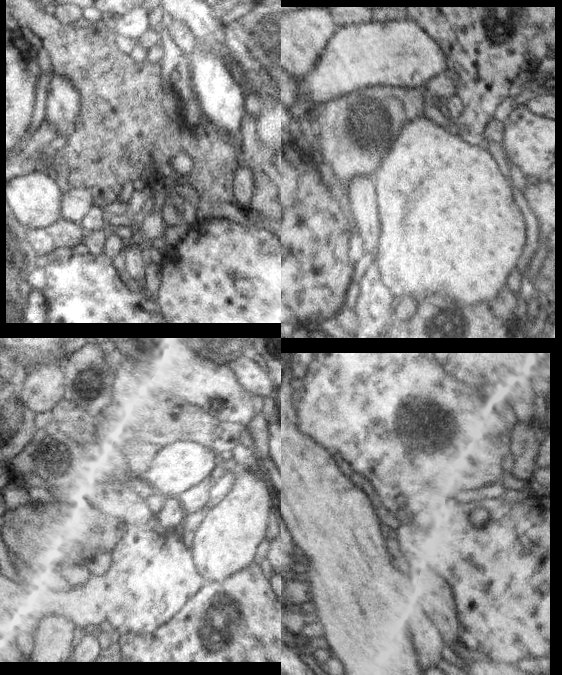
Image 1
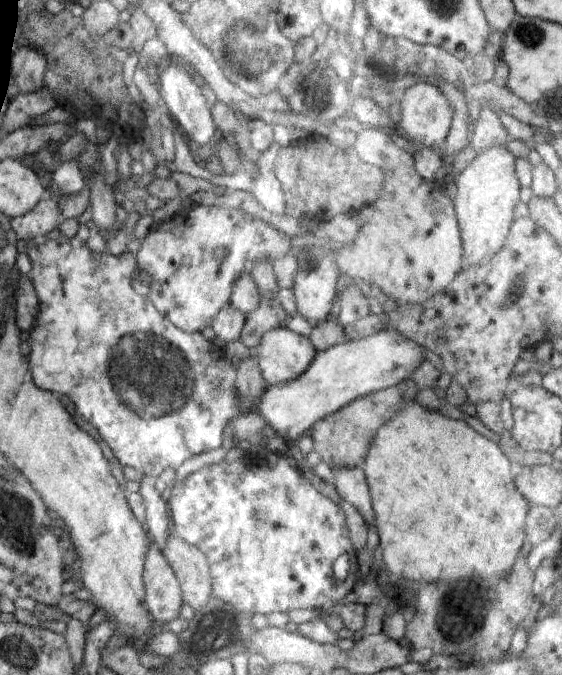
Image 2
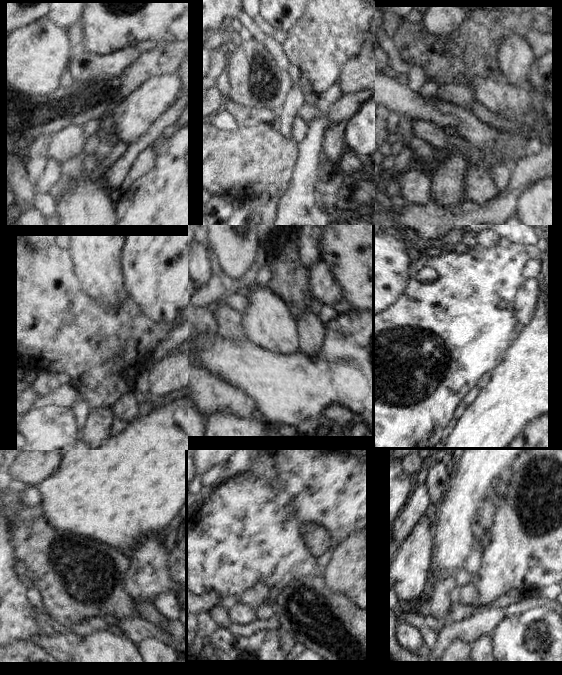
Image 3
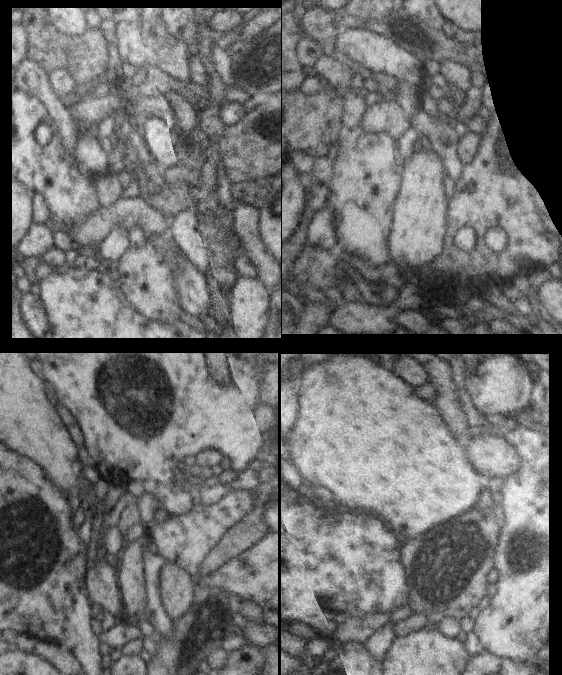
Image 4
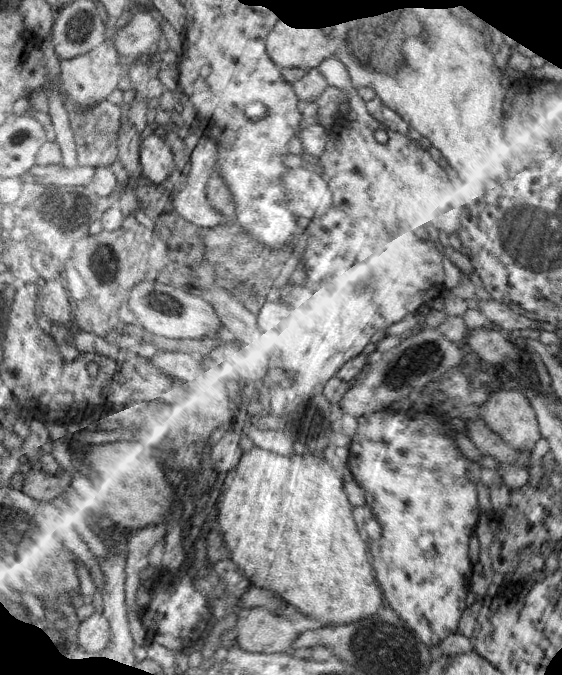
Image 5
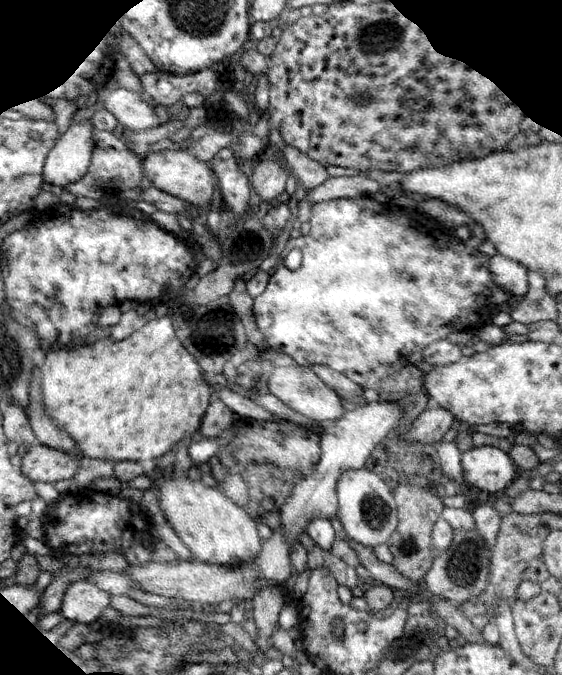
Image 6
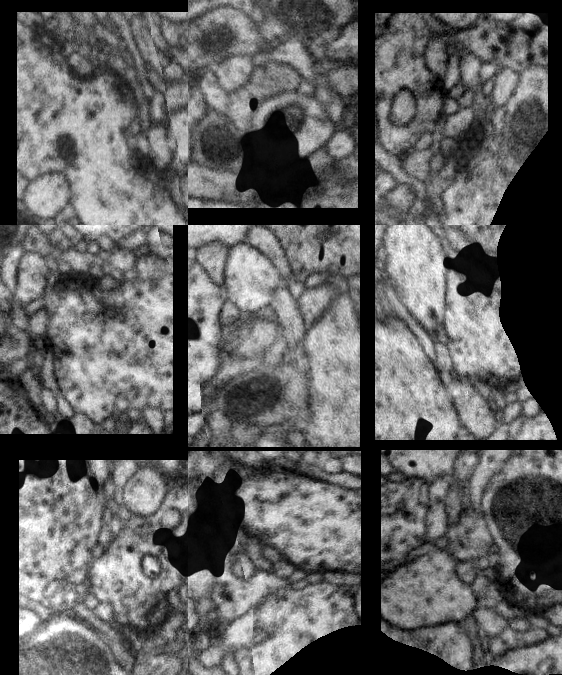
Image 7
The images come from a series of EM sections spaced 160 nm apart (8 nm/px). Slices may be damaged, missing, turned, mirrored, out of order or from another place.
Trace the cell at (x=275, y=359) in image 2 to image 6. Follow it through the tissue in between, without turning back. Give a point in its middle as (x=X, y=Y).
(x=297, y=386)

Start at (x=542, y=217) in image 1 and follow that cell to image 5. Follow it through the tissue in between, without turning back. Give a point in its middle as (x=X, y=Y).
(x=265, y=633)

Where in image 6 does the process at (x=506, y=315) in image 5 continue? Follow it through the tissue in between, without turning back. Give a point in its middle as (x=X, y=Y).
(x=310, y=175)

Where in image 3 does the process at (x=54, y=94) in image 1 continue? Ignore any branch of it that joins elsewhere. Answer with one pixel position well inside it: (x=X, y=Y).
(x=515, y=56)

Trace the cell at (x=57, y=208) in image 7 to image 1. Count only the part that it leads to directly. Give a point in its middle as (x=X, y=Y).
(x=36, y=201)

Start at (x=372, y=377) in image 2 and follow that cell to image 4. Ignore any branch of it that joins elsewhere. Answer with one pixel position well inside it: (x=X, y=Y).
(x=138, y=403)

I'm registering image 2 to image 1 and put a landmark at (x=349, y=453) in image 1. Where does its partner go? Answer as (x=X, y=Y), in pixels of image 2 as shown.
(x=75, y=408)

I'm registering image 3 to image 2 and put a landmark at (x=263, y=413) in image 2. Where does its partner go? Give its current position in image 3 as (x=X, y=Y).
(x=315, y=396)

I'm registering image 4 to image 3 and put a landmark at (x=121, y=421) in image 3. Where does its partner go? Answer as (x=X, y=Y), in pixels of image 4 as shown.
(x=412, y=383)

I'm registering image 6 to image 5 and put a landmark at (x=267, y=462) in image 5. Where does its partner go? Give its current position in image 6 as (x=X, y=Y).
(x=187, y=382)

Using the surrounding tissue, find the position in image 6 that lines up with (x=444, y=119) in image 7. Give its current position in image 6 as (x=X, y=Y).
(x=300, y=665)

